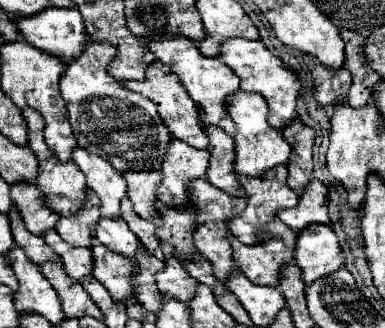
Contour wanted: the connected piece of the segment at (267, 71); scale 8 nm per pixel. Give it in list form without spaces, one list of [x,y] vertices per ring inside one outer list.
[[[229,38],[221,44],[221,54],[219,58],[239,76],[241,80],[241,90],[247,92],[257,92],[267,100],[269,106],[269,116],[267,122],[277,128],[283,130],[293,118],[295,118],[295,104],[297,104],[297,94],[299,94],[299,80],[297,76],[277,58],[273,56],[261,40],[245,40],[245,38]]]

